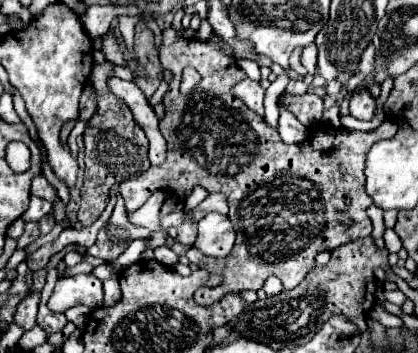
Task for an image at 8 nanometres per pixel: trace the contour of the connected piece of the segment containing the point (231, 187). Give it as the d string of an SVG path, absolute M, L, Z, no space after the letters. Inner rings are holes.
M173 28L163 30L161 36L163 42L159 48L159 58L163 68L173 72L169 90L163 96L165 116L159 120L161 134L169 146L165 164L159 168L149 168L147 172L125 182L117 182L111 188L107 208L99 220L93 222L93 226L81 230L65 228L53 242L43 244L33 256L27 258L27 266L33 272L45 268L49 258L61 252L67 244L81 244L87 248L93 246L97 232L111 218L117 196L125 200L125 208L129 212L135 212L143 206L149 194L161 189L175 194L179 200L185 200L195 186L227 196L229 220L237 232L233 252L217 260L217 268L209 268L209 258L199 248L193 246L187 252L187 258L193 264L223 278L219 286L201 288L195 292L193 298L199 306L211 306L229 292L259 290L269 276L277 276L283 286L291 290L315 268L315 256L319 252L331 252L349 240L371 236L373 226L367 216L367 208L373 200L365 192L365 154L375 142L393 138L399 124L385 120L379 128L369 132L319 124L315 134L311 132L311 136L303 142L287 146L279 138L277 130L263 120L263 116L257 116L245 108L243 102L231 94L231 86L245 76L235 66L233 58L225 56L215 44L193 38L177 38ZM185 66L193 66L201 74L201 82L187 96L179 92L181 72ZM345 198L351 198L351 202L347 204ZM337 210L347 210L353 214L355 224L351 226L351 236L349 228L337 222Z

